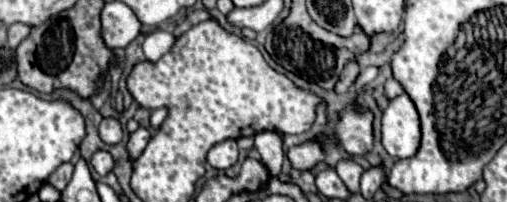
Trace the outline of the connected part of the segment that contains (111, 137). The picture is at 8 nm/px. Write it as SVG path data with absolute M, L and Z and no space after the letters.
M103 118L99 124L99 136L105 144L119 144L123 138L121 124L115 118Z

